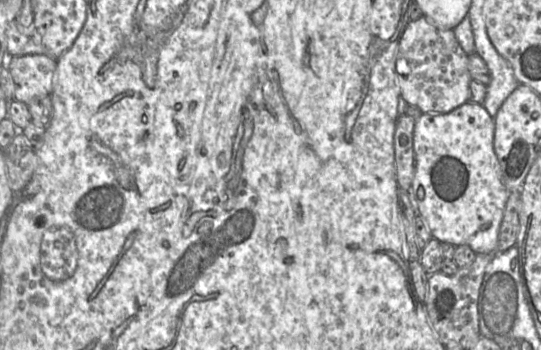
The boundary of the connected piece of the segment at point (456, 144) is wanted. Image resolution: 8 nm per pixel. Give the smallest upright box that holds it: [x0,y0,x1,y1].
[407,101,509,254]

